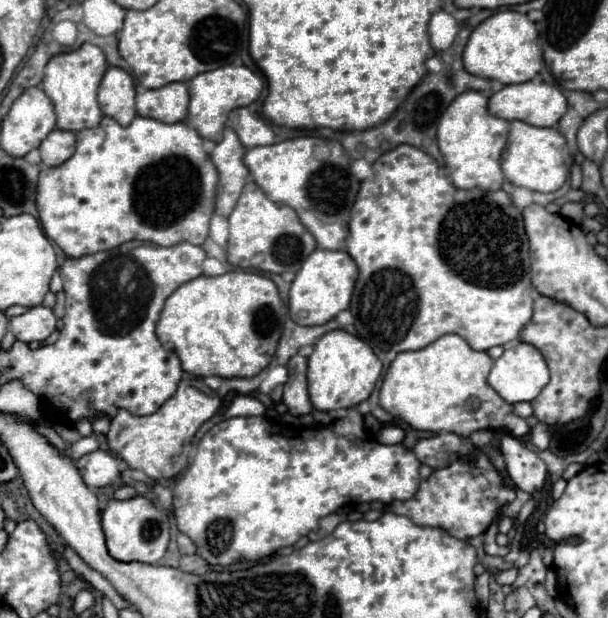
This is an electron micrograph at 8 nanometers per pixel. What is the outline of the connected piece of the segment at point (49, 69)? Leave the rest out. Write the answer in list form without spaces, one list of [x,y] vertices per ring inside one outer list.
[[[82,43],[82,47],[66,53],[56,53],[46,63],[42,89],[52,99],[56,109],[56,127],[66,131],[80,131],[84,127],[96,127],[102,119],[102,111],[98,105],[98,87],[108,69],[106,55],[100,47],[92,43]]]

